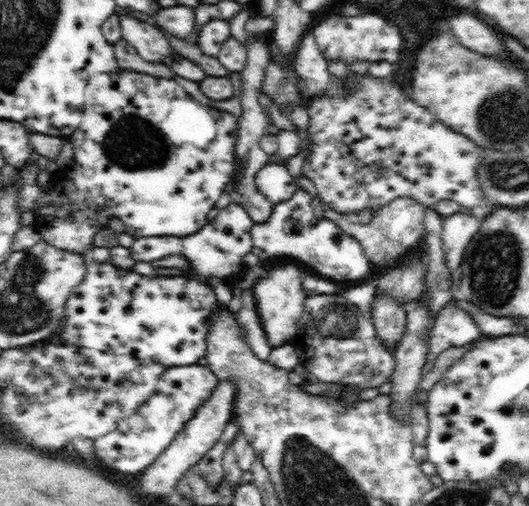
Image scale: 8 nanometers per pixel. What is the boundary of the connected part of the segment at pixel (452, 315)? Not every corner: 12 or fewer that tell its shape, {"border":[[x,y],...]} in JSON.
{"border":[[460,305],[443,306],[429,337],[425,370],[438,354],[481,338]]}

